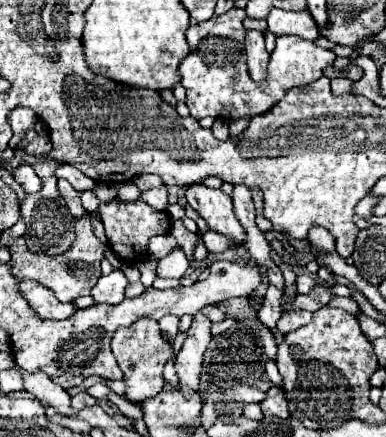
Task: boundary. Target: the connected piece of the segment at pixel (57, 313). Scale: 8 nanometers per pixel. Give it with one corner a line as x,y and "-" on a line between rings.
20,282
20,290
30,302
30,306
36,310
40,318
70,318
78,308
74,304
62,304
56,300
54,292
38,282

